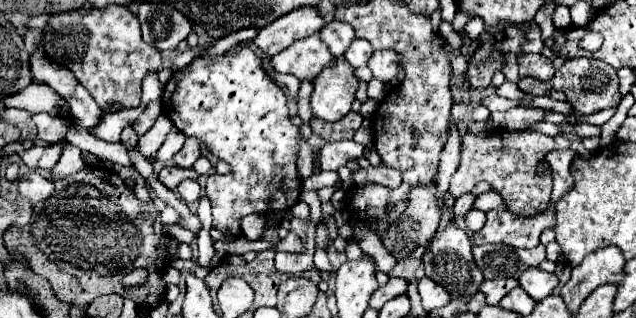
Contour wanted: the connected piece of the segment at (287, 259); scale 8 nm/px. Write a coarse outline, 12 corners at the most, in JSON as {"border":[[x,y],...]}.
{"border":[[308,219],[305,250],[276,253],[276,269],[304,273],[316,269],[315,233],[318,224]]}

